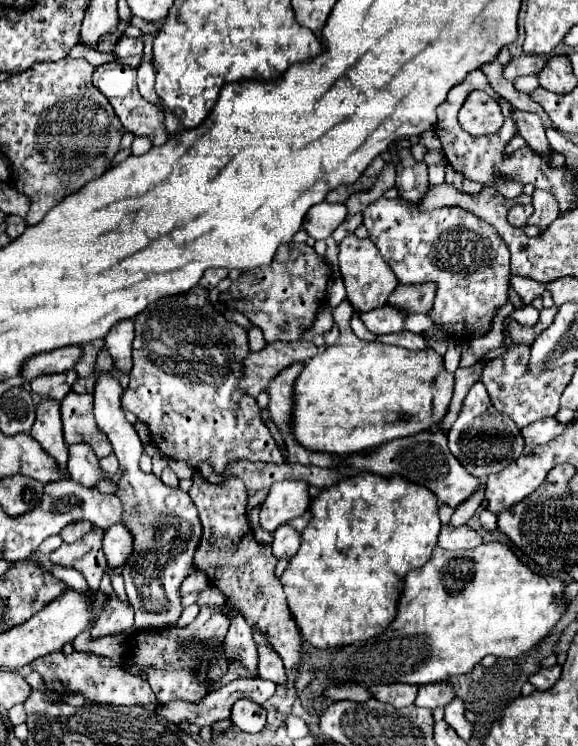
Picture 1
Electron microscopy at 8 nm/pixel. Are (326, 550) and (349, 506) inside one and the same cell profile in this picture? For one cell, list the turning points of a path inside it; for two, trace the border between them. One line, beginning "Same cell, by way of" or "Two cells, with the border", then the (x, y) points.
Same cell, by way of (329, 537)

